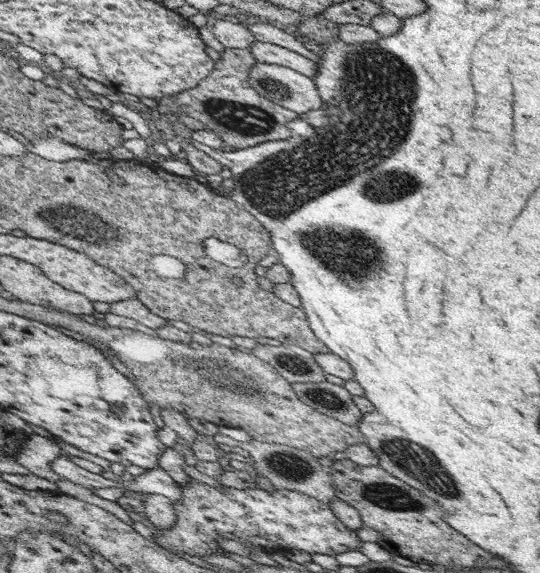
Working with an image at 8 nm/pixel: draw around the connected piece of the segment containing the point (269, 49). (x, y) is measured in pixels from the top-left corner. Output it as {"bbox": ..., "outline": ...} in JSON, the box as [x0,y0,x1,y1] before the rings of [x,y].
{"bbox":[249,40,319,78],"outline":[[[256,40],[251,43],[249,49],[259,63],[289,67],[311,78],[319,69],[318,64],[313,59],[297,54],[288,48],[268,43],[265,40]]]}

